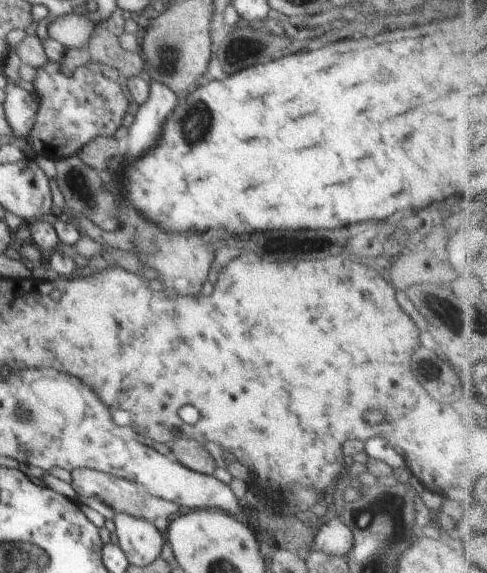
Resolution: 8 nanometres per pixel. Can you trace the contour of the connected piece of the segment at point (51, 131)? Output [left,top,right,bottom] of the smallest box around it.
[26,60,132,164]

